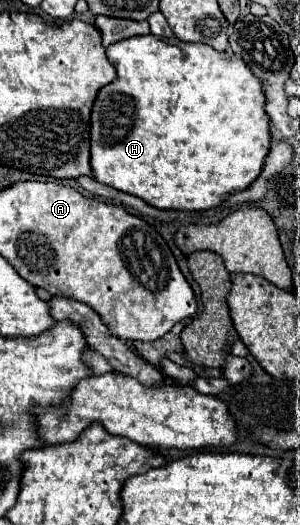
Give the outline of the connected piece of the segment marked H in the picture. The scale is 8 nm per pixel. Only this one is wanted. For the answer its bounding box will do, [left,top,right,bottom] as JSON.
[91,35,271,211]

